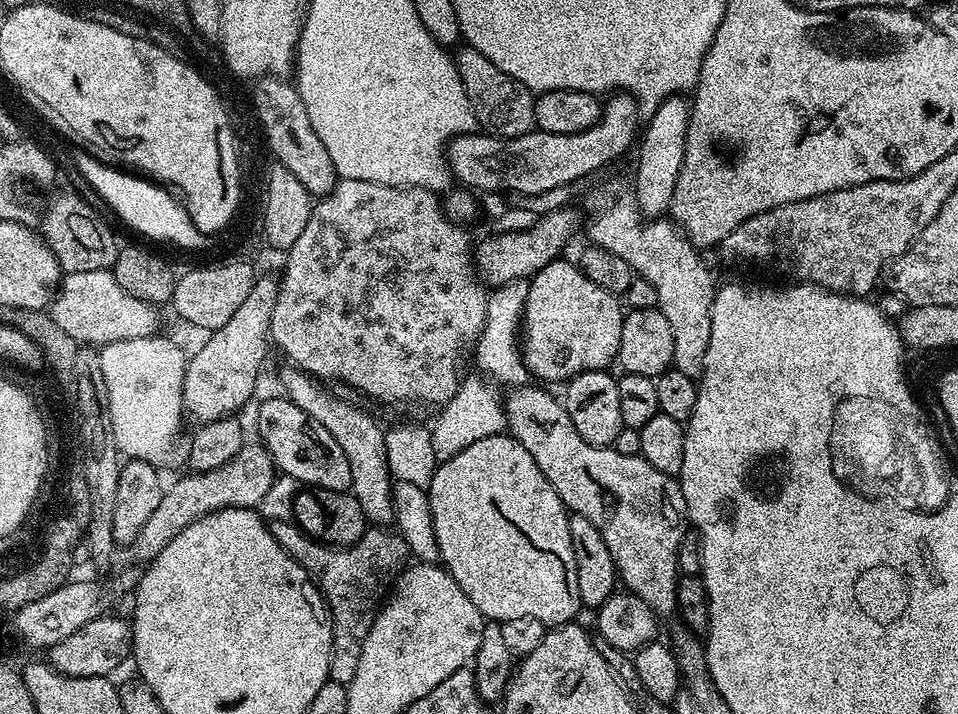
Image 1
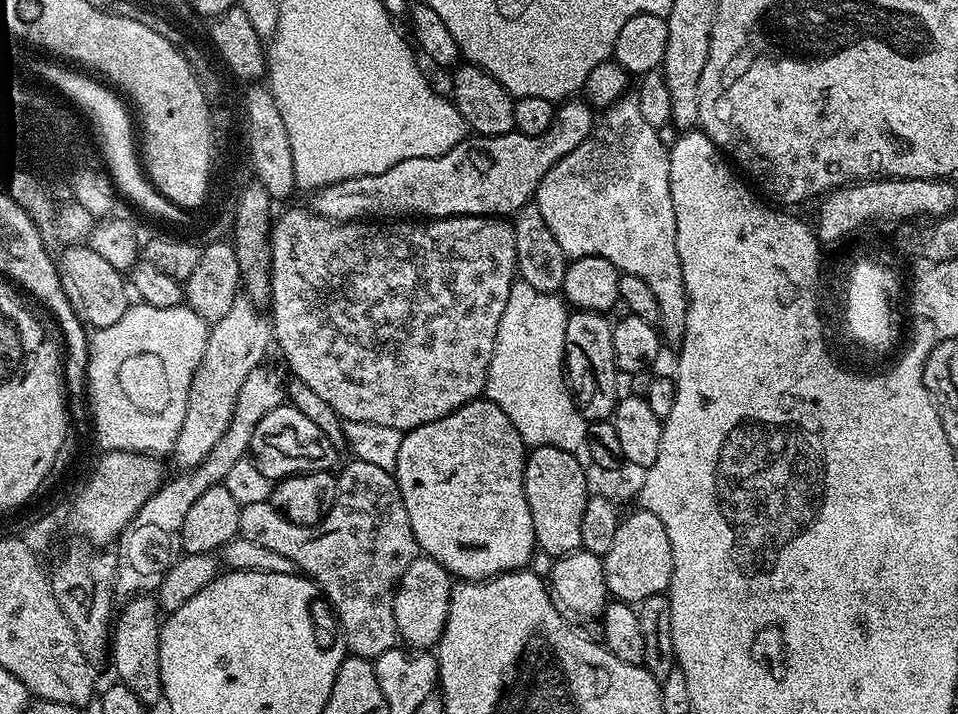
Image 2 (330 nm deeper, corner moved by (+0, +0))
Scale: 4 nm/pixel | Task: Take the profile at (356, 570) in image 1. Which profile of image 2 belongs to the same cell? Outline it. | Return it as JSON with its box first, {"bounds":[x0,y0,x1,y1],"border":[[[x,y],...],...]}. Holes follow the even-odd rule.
{"bounds":[239,458,418,662],"border":[[[355,458],[349,461],[348,465],[345,463],[339,469],[336,476],[334,506],[319,524],[298,526],[285,518],[271,502],[250,502],[240,509],[239,535],[258,546],[267,546],[269,550],[290,558],[290,562],[294,562],[296,568],[318,586],[323,599],[325,596],[332,603],[336,620],[340,623],[338,632],[345,649],[353,656],[375,662],[379,656],[386,654],[386,650],[397,647],[394,594],[406,566],[416,560],[418,549],[395,475],[371,462]]]}

